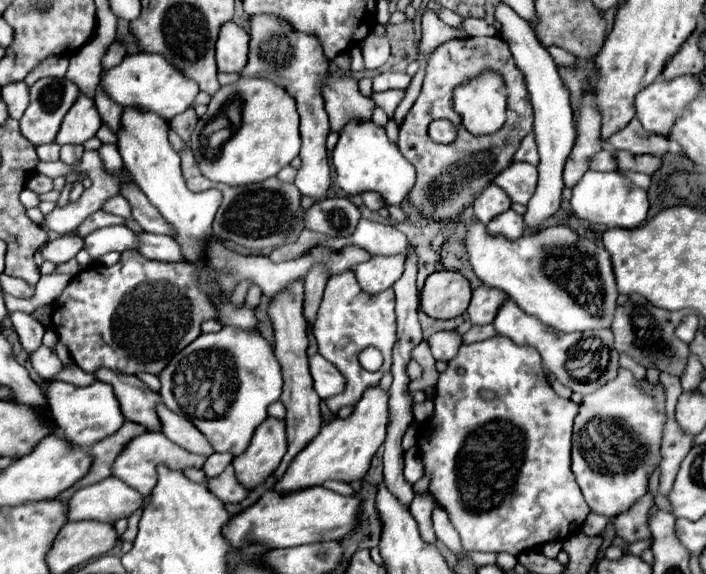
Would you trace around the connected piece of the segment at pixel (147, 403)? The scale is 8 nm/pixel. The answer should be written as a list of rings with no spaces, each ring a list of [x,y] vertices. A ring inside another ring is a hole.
[[[98,368],[94,372],[94,376],[96,376],[96,380],[112,384],[126,420],[144,424],[148,430],[160,430],[160,420],[158,420],[154,408],[162,400],[144,382],[140,382],[136,376],[126,376],[122,372],[114,372],[110,368]]]

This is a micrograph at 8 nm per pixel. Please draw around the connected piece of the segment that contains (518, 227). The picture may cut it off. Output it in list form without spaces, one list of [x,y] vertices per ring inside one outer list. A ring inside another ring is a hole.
[[[514,210],[500,214],[486,226],[488,236],[504,236],[508,240],[518,240],[524,234],[524,220]]]

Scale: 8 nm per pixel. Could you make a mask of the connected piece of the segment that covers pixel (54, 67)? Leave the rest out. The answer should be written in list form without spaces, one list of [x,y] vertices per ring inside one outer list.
[[[50,56],[48,60],[44,60],[44,64],[38,64],[38,68],[34,68],[26,78],[24,82],[28,86],[32,86],[36,80],[44,78],[44,76],[64,76],[66,74],[66,56]]]

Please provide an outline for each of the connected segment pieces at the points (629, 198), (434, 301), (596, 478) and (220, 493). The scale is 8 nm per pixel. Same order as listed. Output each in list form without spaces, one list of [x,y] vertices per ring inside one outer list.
[[[588,170],[582,180],[572,190],[572,210],[594,224],[604,224],[608,228],[620,226],[620,228],[636,228],[644,222],[648,214],[648,196],[642,188],[634,186],[626,176],[618,172],[594,172]]]
[[[440,270],[430,274],[422,288],[422,310],[440,320],[458,318],[470,304],[470,282],[456,270]]]
[[[620,368],[618,378],[606,382],[596,392],[584,396],[580,412],[574,420],[572,434],[572,472],[582,490],[582,496],[592,512],[606,518],[624,514],[648,490],[648,478],[660,464],[660,440],[664,428],[664,388],[662,384],[650,386],[646,380],[638,382],[630,370]]]
[[[228,466],[220,476],[206,480],[206,488],[224,504],[242,502],[248,496],[248,490],[242,488],[234,478],[234,468]]]

